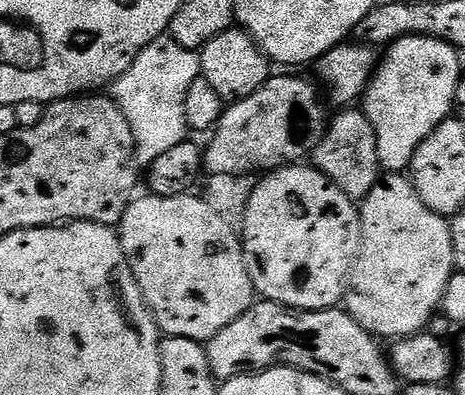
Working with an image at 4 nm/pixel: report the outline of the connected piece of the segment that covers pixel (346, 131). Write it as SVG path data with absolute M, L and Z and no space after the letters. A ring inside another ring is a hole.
M344 109L333 114L322 141L311 153L310 163L334 185L338 185L346 197L353 201L363 201L382 178L378 141L363 110Z

